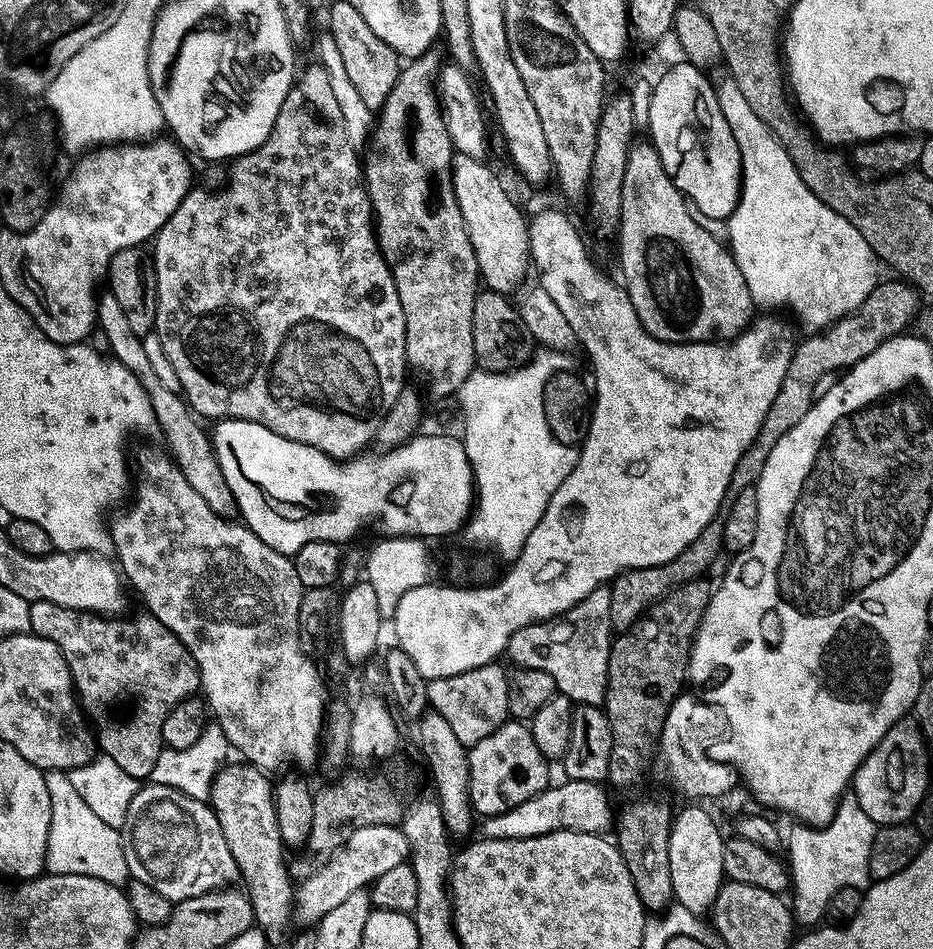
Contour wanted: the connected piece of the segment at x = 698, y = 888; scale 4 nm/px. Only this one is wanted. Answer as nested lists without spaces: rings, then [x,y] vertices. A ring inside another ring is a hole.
[[[688,806],[675,813],[670,830],[670,882],[675,903],[686,906],[690,914],[704,918],[711,913],[712,904],[716,901],[718,890],[726,883],[724,874],[724,845],[726,836],[720,833],[718,825],[712,821],[712,816],[704,806]]]

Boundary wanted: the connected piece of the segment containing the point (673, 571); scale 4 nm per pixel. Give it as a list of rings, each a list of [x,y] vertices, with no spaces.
[[[723,515],[715,516],[710,522],[710,526],[706,526],[706,530],[702,530],[702,534],[698,534],[698,538],[694,538],[694,542],[690,542],[690,546],[686,546],[686,550],[682,550],[682,554],[678,554],[678,558],[674,558],[662,566],[635,568],[611,581],[610,618],[613,629],[617,633],[624,632],[666,594],[670,594],[686,582],[701,579],[705,575],[704,571],[724,552],[723,529]]]

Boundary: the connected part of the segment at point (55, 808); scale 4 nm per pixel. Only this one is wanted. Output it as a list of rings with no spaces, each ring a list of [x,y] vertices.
[[[49,771],[46,783],[52,803],[52,820],[48,827],[47,871],[51,874],[86,874],[86,878],[102,878],[102,882],[127,885],[130,877],[119,831],[106,826],[106,822],[102,822],[102,818],[98,818],[98,814],[94,814],[94,810],[90,810],[86,802],[82,802],[78,790],[74,790],[74,785],[70,783],[67,771]]]

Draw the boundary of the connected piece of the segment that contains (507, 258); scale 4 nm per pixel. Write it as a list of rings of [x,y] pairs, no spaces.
[[[457,155],[452,162],[452,186],[458,198],[458,210],[462,210],[462,222],[466,222],[466,234],[470,234],[470,246],[474,246],[483,287],[512,294],[525,283],[524,275],[530,272],[529,221],[526,216],[524,220],[519,206],[508,197],[499,178],[486,165],[484,160]]]

